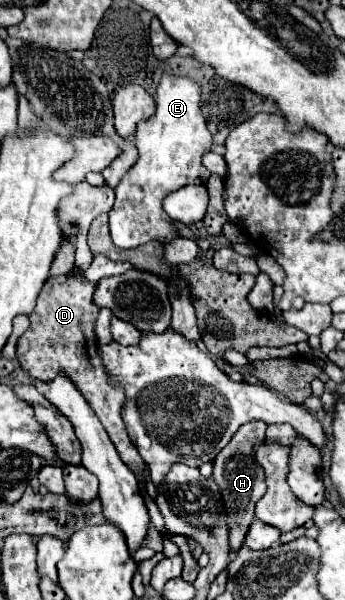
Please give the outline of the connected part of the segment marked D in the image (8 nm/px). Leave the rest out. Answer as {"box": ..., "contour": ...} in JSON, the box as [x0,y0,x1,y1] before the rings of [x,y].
{"box":[16,275,148,485],"contour":[[[84,275],[78,277],[50,277],[36,301],[36,309],[30,315],[30,329],[18,339],[16,347],[16,357],[20,361],[20,367],[34,379],[40,381],[50,381],[54,379],[60,371],[64,371],[82,391],[98,419],[102,421],[106,433],[110,435],[118,455],[122,461],[130,467],[130,471],[138,477],[142,485],[146,485],[148,469],[144,459],[138,455],[134,443],[130,441],[124,421],[120,417],[122,403],[124,403],[124,393],[120,387],[112,387],[108,383],[108,373],[106,367],[100,359],[98,351],[98,341],[94,335],[94,321],[98,317],[98,307],[92,303],[96,283],[90,283]]]}

